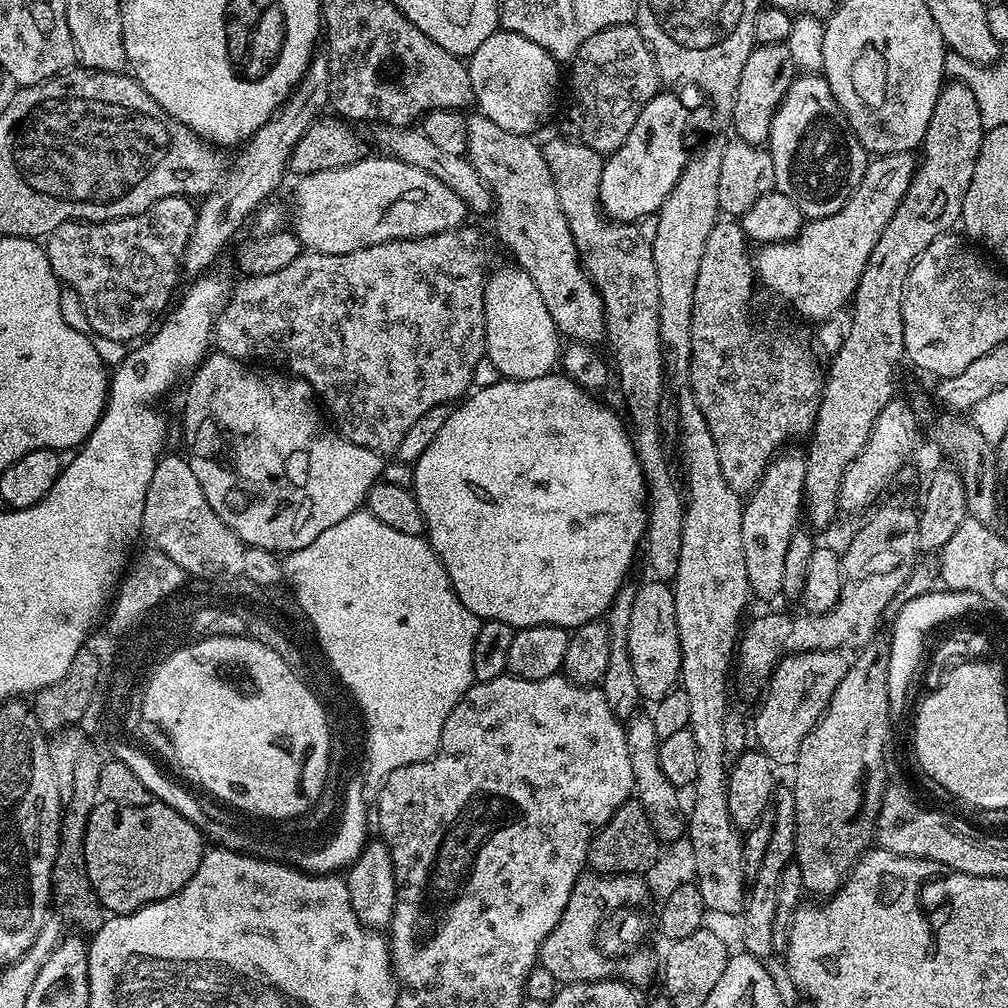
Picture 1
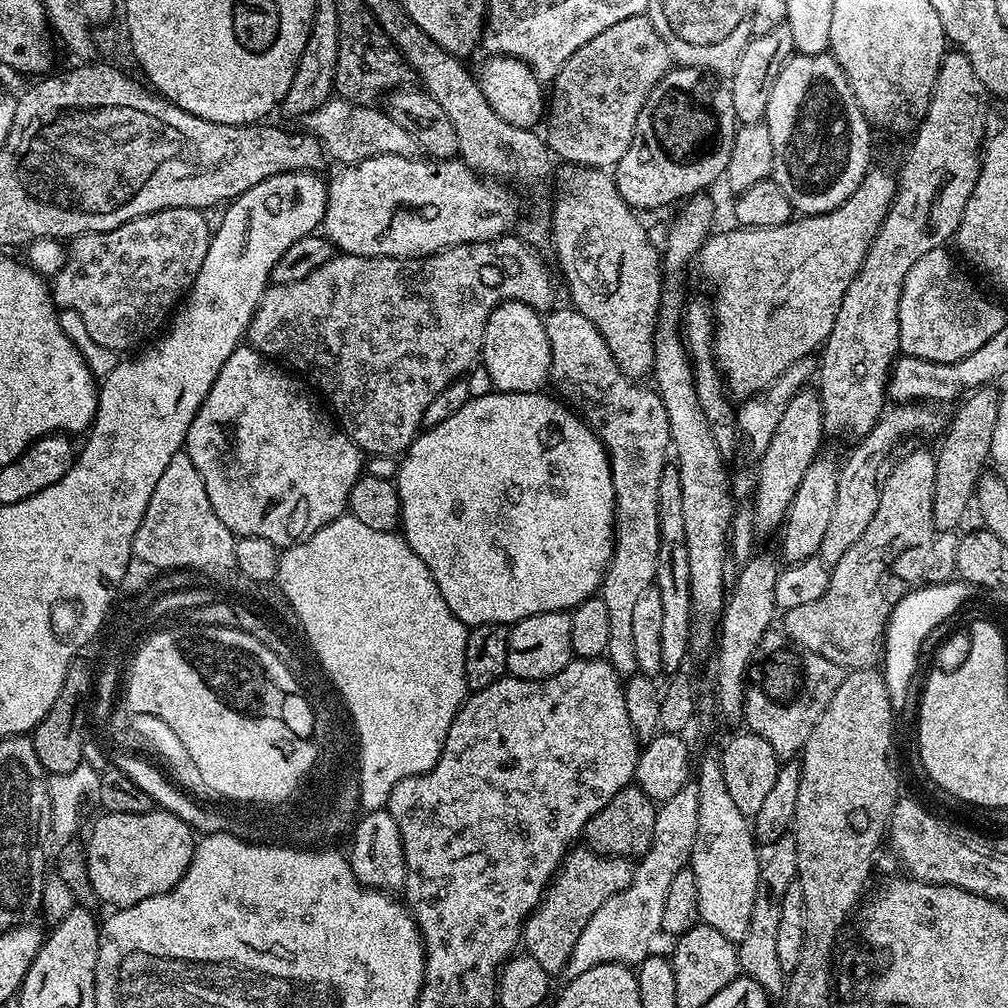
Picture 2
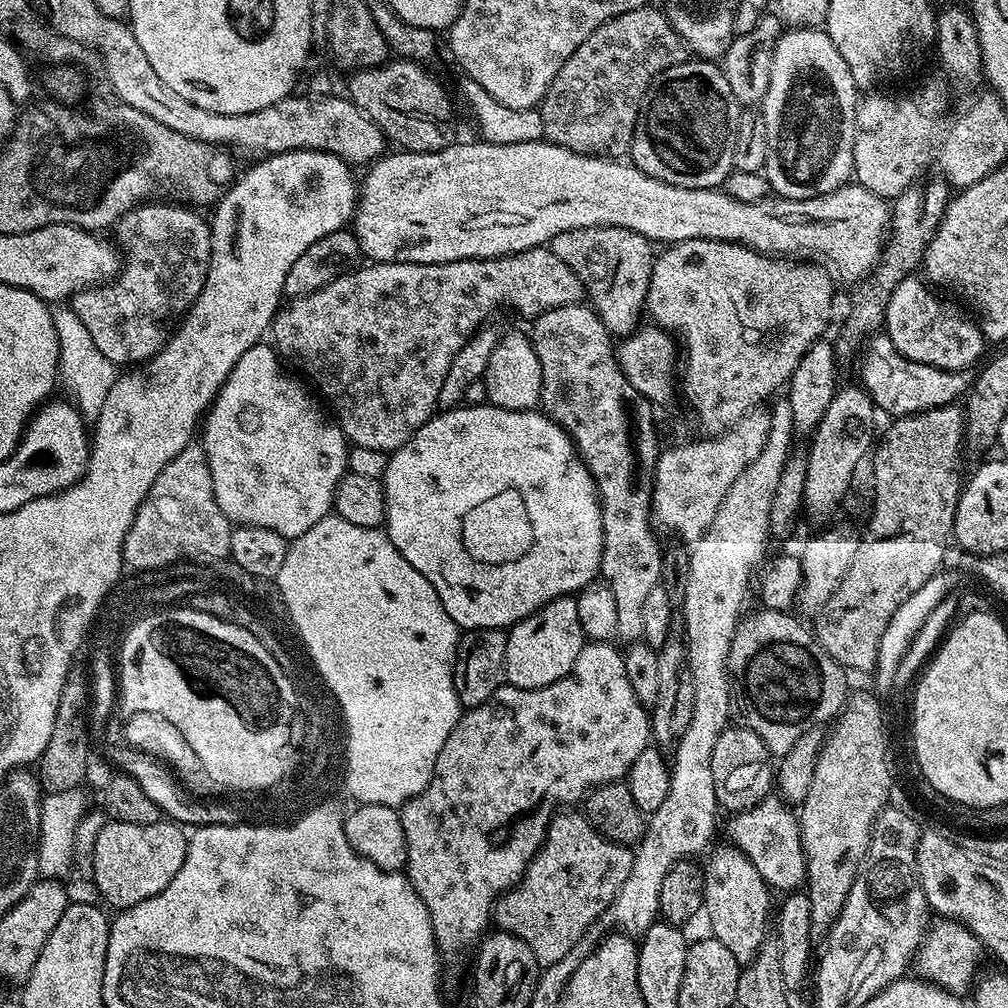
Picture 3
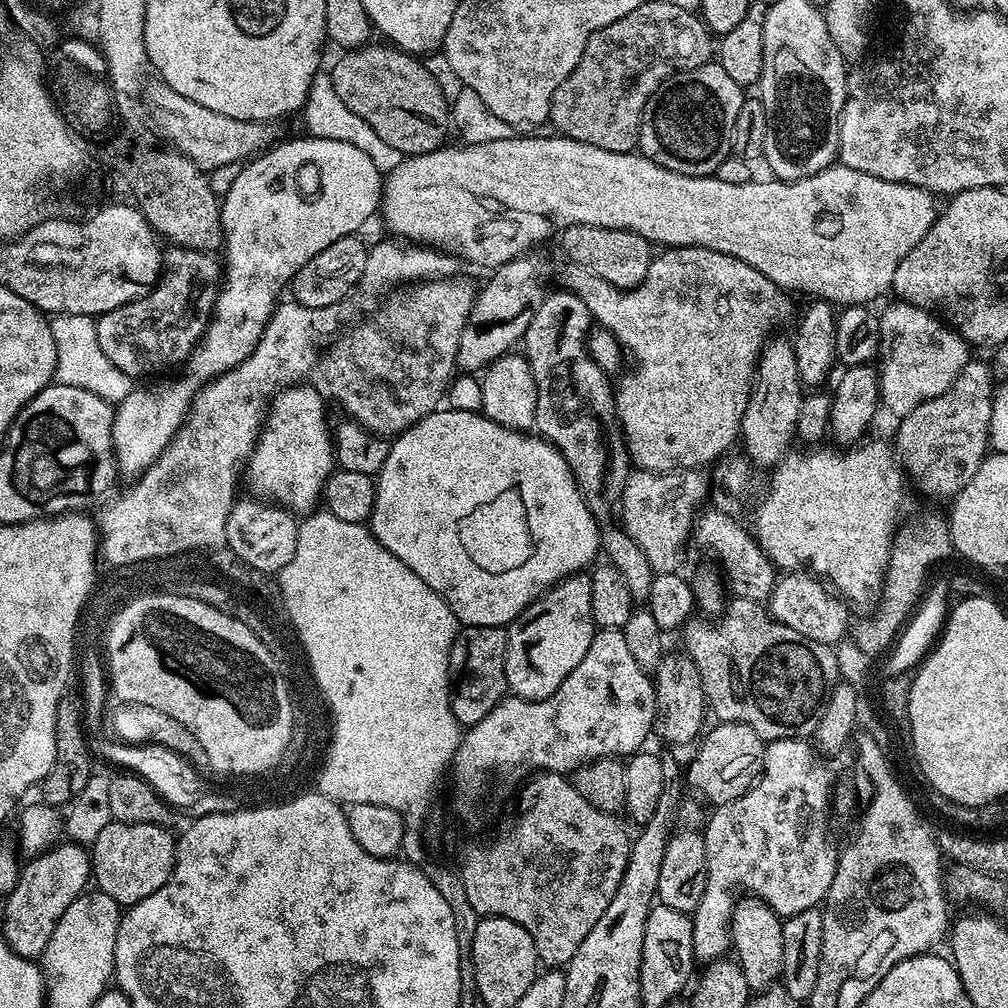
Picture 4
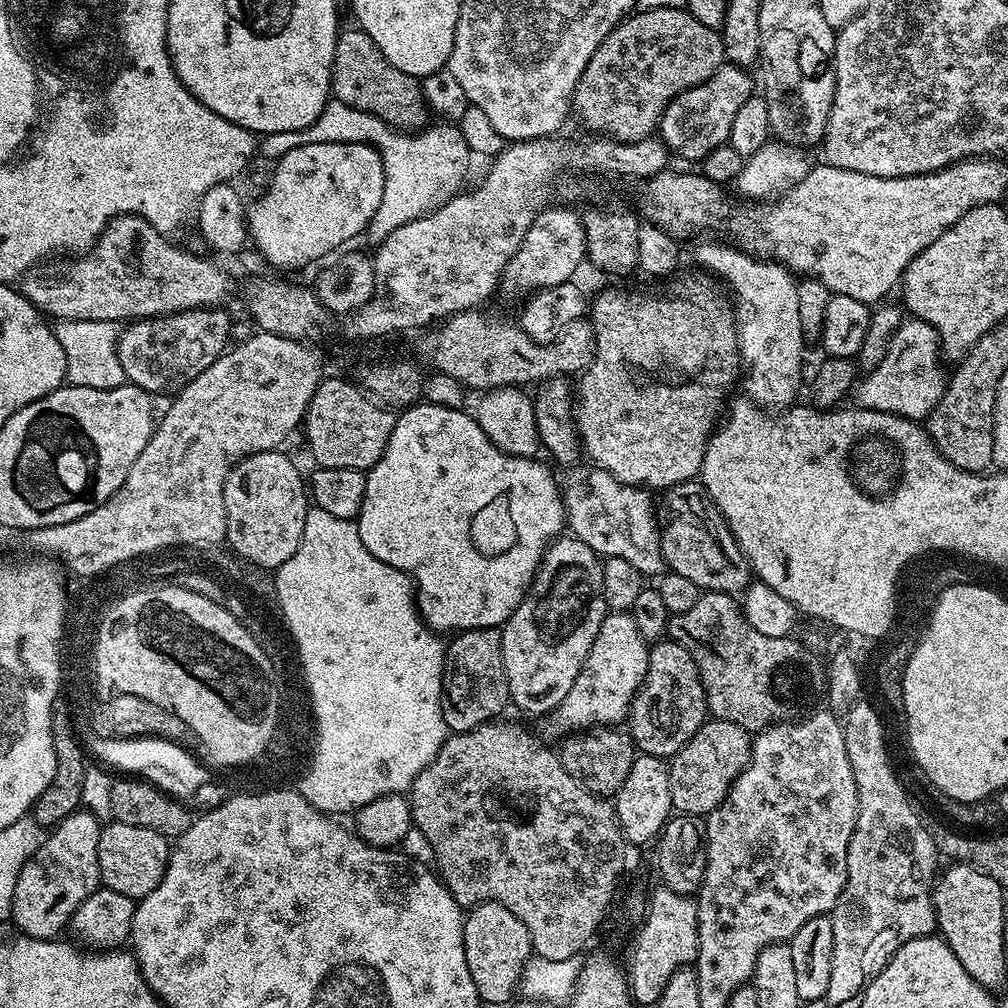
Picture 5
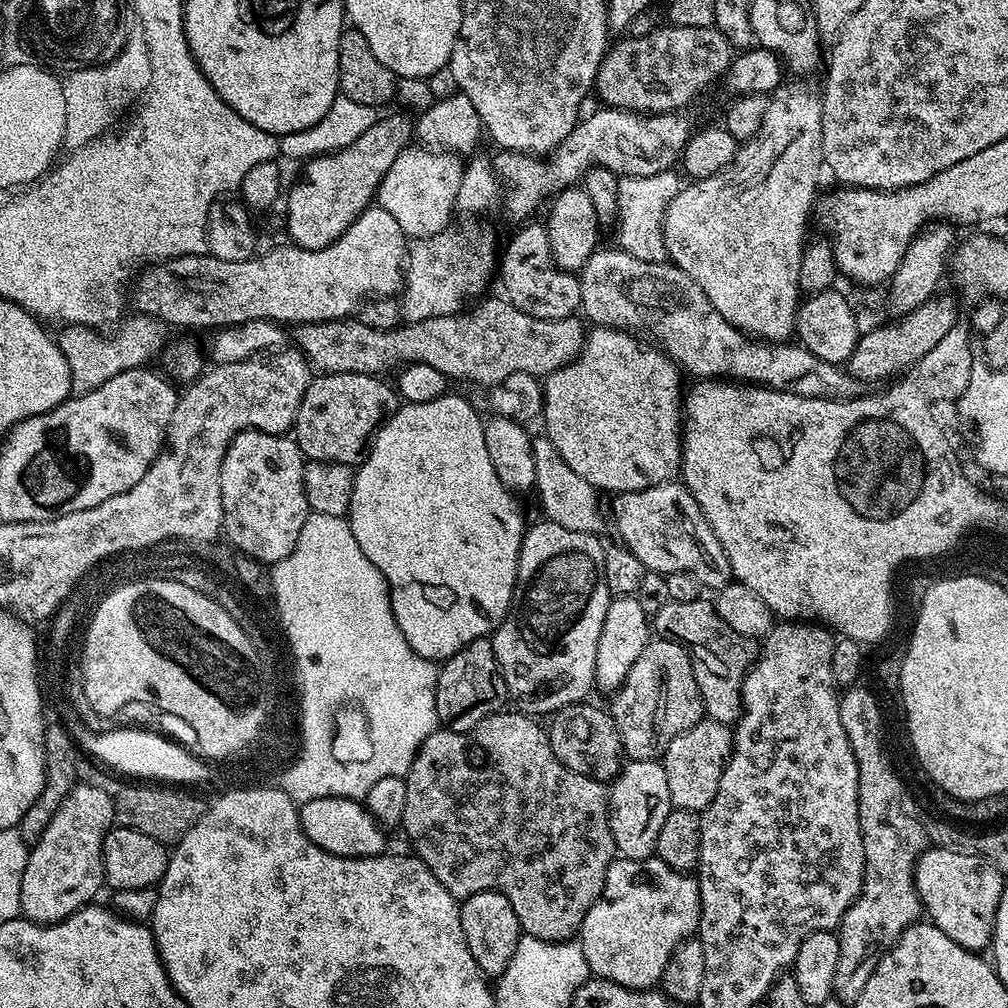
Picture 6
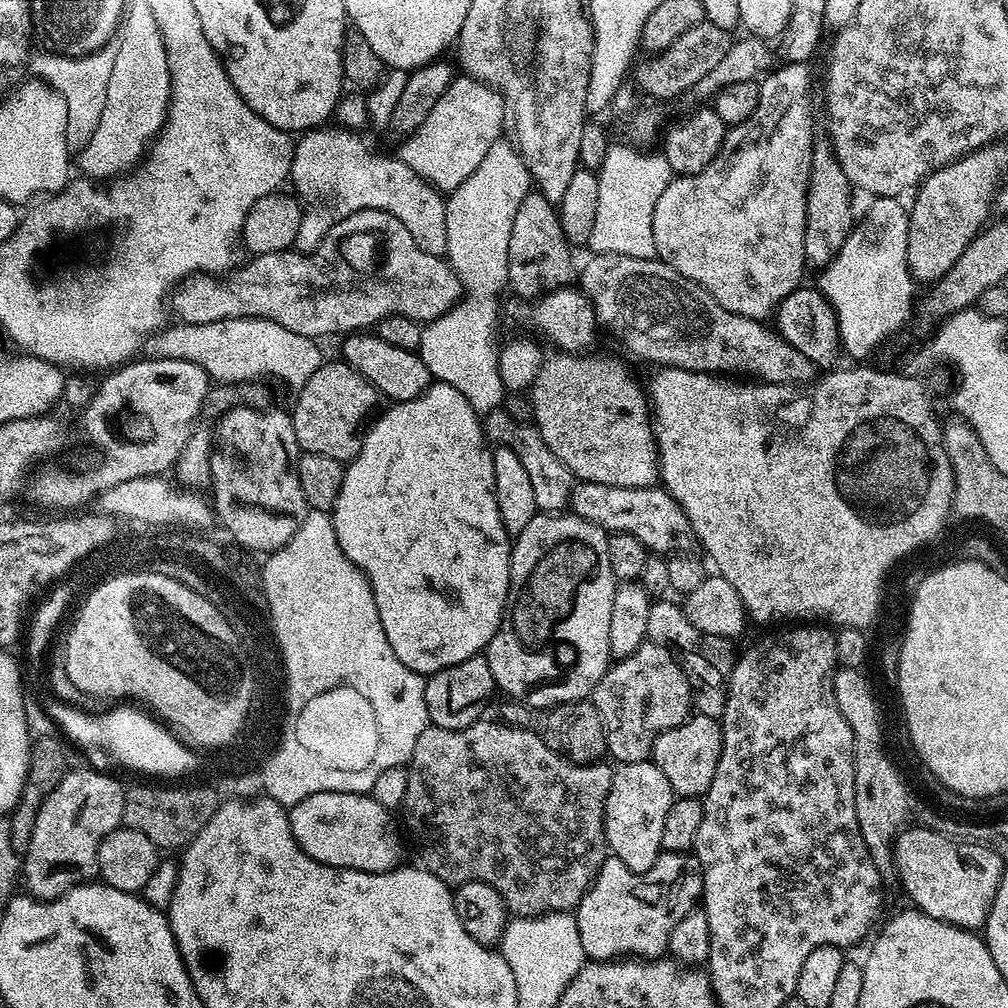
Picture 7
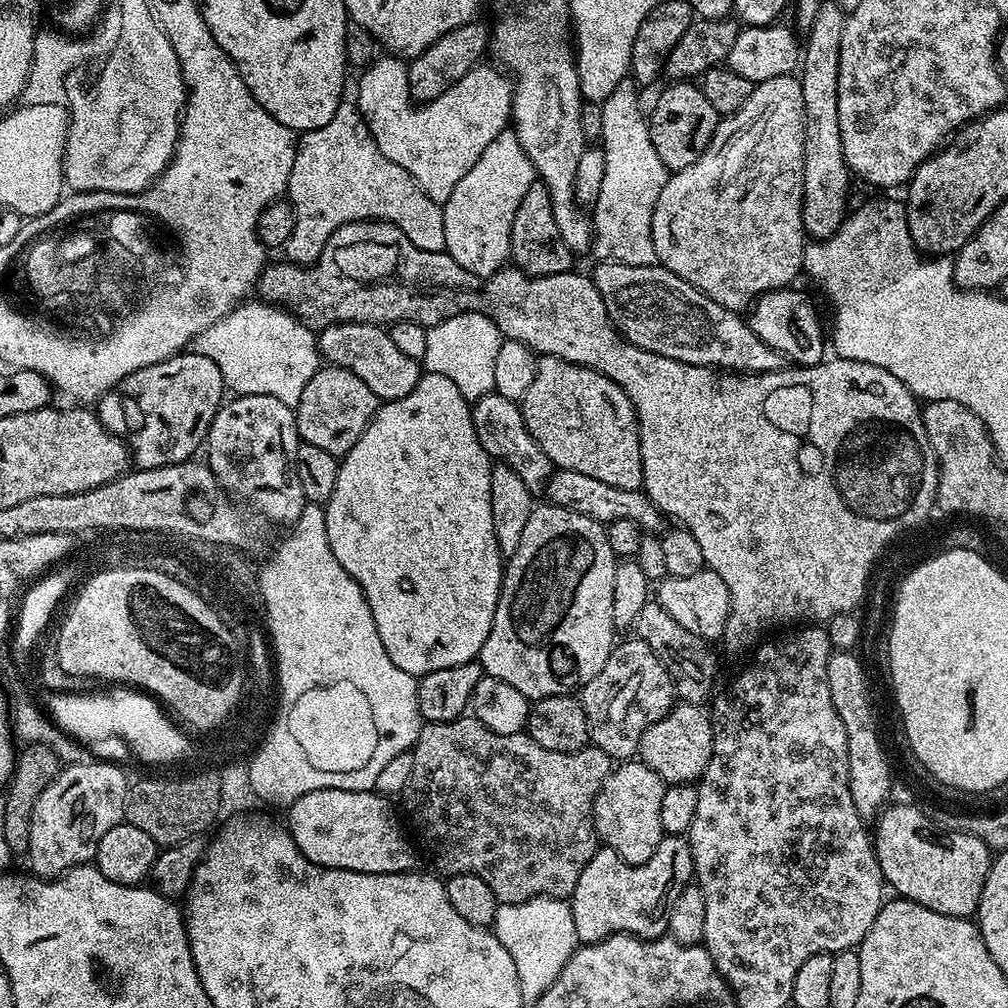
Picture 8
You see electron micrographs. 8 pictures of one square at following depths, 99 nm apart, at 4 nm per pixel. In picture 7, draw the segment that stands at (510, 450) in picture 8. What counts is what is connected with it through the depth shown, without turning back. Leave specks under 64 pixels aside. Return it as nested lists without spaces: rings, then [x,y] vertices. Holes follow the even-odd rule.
[[[504,410],[487,413],[482,423],[484,435],[493,445],[509,448],[514,450],[514,454],[518,454],[518,462],[522,462],[526,475],[530,477],[537,509],[544,514],[563,513],[572,499],[574,477],[572,471],[560,461],[558,454],[554,454],[554,450],[546,446],[540,431],[531,423],[519,424],[518,421],[511,420]]]

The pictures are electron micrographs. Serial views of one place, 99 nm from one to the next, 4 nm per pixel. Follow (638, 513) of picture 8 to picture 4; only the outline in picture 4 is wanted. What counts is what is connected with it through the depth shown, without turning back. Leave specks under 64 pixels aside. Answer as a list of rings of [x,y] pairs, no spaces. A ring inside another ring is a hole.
[[[705,507],[697,515],[694,525],[694,540],[697,540],[706,551],[712,552],[716,560],[724,567],[723,579],[726,588],[735,598],[746,598],[747,600],[767,601],[772,588],[778,579],[778,569],[772,559],[760,549],[756,543],[755,535],[750,534],[731,516],[720,508]]]

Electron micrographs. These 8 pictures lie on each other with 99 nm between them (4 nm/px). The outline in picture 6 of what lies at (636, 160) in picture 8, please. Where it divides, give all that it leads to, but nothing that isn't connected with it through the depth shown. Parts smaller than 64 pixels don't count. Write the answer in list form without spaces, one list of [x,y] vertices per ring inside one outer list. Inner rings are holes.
[[[664,171],[658,175],[626,176],[619,179],[616,242],[621,252],[634,258],[642,258],[642,262],[663,264],[668,260],[664,234],[665,214],[681,187],[681,177],[675,171]]]

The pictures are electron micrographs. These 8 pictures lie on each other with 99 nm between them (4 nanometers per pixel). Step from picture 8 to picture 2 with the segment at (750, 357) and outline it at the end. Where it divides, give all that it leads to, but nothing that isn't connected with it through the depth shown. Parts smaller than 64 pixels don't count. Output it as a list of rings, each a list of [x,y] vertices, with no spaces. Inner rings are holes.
[[[942,247],[922,254],[906,274],[898,306],[900,352],[905,356],[947,364],[958,362],[974,354],[978,346],[986,346],[1006,323],[1003,310],[987,300],[962,269],[956,268],[948,251]]]

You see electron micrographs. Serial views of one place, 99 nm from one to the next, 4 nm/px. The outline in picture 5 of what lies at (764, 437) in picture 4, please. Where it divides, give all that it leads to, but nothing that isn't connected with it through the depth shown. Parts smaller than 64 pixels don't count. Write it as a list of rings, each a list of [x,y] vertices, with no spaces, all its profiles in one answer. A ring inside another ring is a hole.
[[[700,244],[696,248],[696,260],[703,271],[714,274],[717,280],[723,282],[730,293],[730,300],[734,305],[736,332],[740,337],[740,359],[746,369],[742,376],[743,395],[753,400],[760,408],[787,410],[797,403],[796,395],[800,392],[800,375],[804,372],[806,347],[802,318],[798,315],[797,277],[782,264],[728,244]]]

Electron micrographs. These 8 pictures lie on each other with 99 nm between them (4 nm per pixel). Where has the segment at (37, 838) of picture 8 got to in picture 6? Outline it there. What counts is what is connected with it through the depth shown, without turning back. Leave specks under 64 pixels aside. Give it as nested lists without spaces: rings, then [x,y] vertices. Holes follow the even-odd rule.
[[[77,783],[75,788],[62,802],[58,814],[50,818],[50,826],[38,838],[38,842],[31,845],[26,870],[22,874],[22,890],[20,891],[20,911],[23,919],[32,920],[35,924],[57,924],[65,920],[70,914],[83,908],[97,899],[100,887],[105,887],[104,879],[104,835],[114,826],[113,793],[99,788],[96,784]]]

